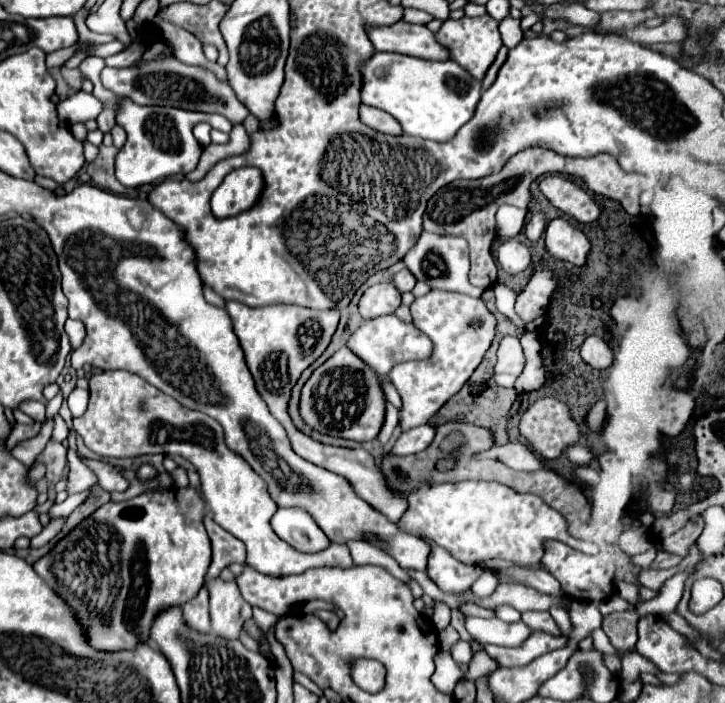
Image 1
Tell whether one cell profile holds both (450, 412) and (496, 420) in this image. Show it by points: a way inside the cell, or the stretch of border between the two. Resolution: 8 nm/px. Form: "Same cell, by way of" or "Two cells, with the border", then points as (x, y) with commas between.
Same cell, by way of (475, 408)

